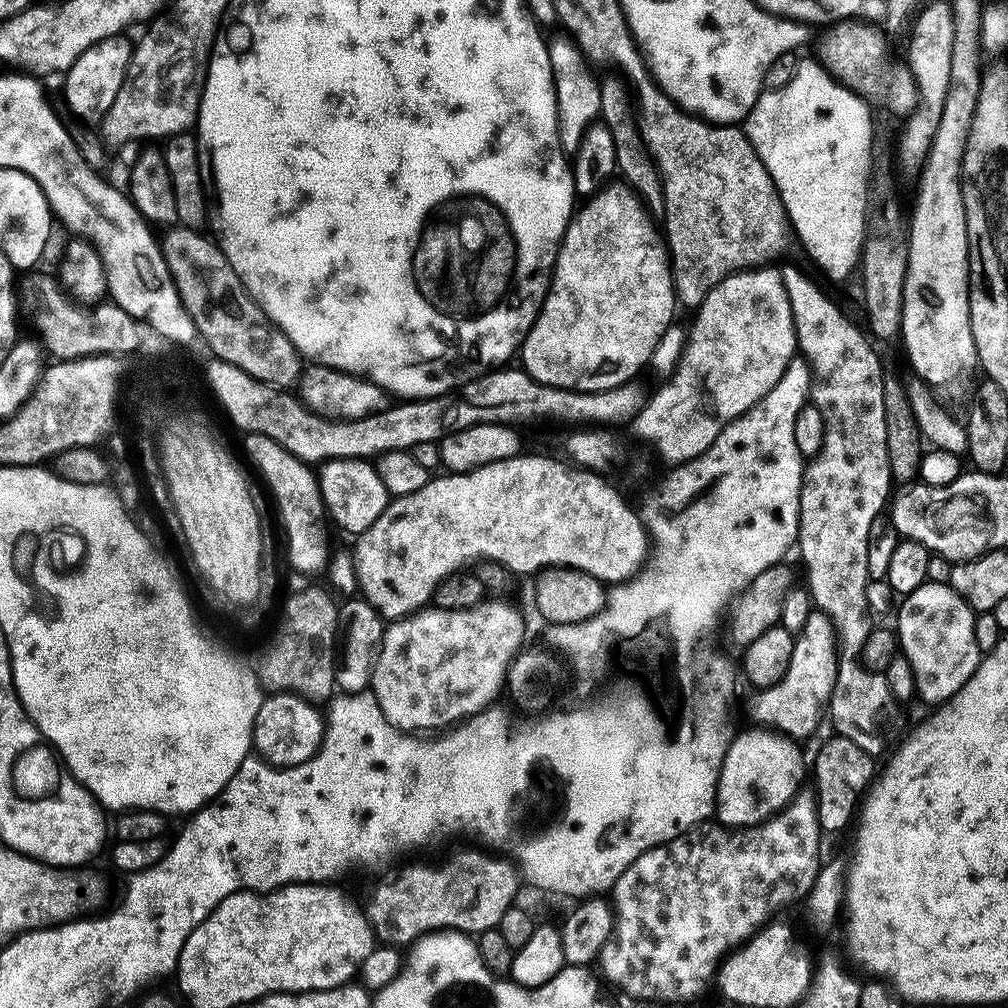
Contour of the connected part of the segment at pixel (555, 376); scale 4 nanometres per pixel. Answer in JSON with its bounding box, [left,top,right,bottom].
[518,183,678,392]

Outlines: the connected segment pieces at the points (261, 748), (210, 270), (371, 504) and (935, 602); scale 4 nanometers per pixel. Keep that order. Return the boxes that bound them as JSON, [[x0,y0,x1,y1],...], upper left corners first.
[[252,694,325,768],[162,226,302,390],[318,458,390,534],[895,582,982,706]]

